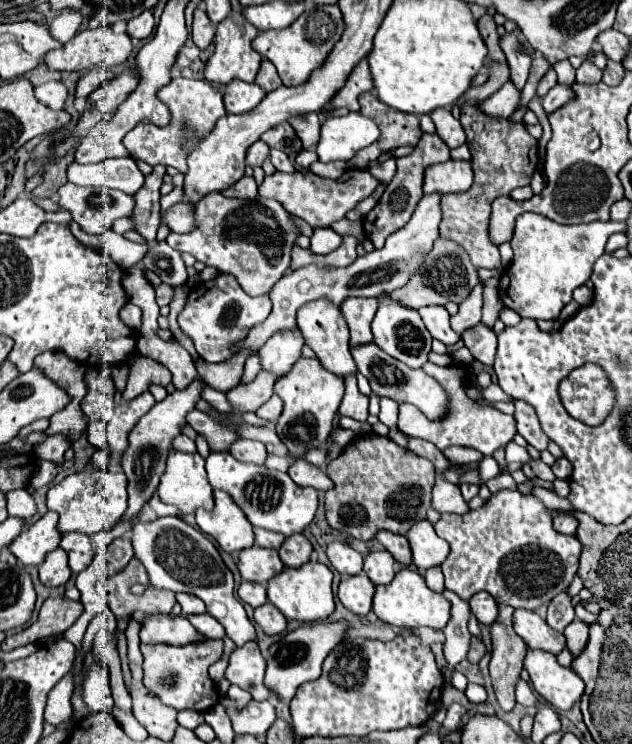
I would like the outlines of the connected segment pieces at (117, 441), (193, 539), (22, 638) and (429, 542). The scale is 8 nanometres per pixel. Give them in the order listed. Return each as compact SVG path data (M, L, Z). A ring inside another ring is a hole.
M143 392L135 400L121 402L115 406L115 414L107 424L107 444L110 446L109 466L115 466L121 462L121 454L128 444L129 430L137 424L137 420L147 414L155 404L155 398L151 392Z
M173 516L157 518L147 524L137 522L131 530L131 544L133 544L135 556L145 564L153 586L199 596L207 604L207 612L223 624L227 636L237 646L257 640L255 626L249 622L243 604L233 596L231 570L225 566L221 554L201 530L189 526L181 518L173 518ZM175 550L177 550L177 556L171 556Z
M59 596L47 598L39 610L37 620L33 624L29 624L27 628L7 636L1 642L1 650L7 652L7 650L13 650L13 648L29 644L29 642L37 642L47 636L63 634L69 626L73 626L73 622L81 616L81 612L83 612L81 602L69 602L67 598L59 598Z
M429 520L417 522L407 532L407 538L413 550L413 564L419 570L441 566L443 560L449 556L449 544L435 534L433 524Z

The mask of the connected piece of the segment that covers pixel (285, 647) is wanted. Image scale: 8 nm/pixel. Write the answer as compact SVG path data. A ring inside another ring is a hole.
M339 620L339 622L305 624L305 626L299 626L297 630L289 632L289 634L285 634L267 652L267 674L265 674L267 688L271 688L281 702L289 704L289 700L295 696L295 690L301 684L321 676L323 660L345 638L347 630L349 630L349 622L347 620Z

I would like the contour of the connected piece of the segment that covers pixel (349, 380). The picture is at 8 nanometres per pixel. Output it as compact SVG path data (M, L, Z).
M347 374L345 376L345 396L339 404L339 416L349 416L353 420L365 420L369 416L367 412L367 406L369 406L369 398L359 394L357 390L357 380L355 380L355 374Z

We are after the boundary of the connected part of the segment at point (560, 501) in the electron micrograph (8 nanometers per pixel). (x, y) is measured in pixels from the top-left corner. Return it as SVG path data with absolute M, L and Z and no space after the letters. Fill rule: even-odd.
M536 486L533 488L533 495L537 496L549 509L561 512L575 511L567 498L561 498L545 488Z

